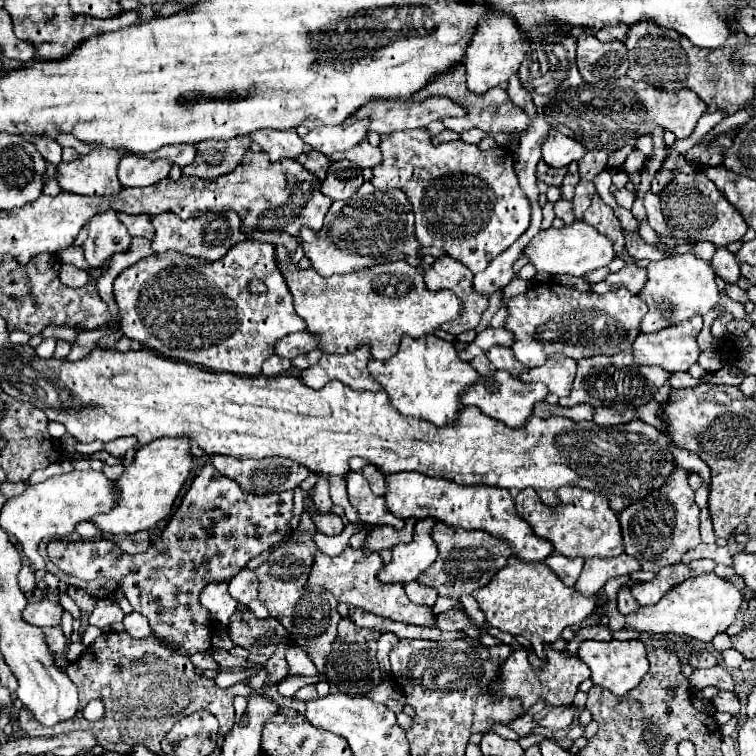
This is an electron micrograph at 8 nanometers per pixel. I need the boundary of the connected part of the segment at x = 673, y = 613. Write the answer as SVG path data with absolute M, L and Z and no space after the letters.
M703 574L695 576L695 580L687 580L675 592L669 592L653 606L641 606L635 614L625 616L625 628L635 628L641 632L655 632L655 634L675 634L681 638L697 638L701 642L711 642L715 634L725 632L737 620L741 604L745 596L741 590L727 578L717 574Z

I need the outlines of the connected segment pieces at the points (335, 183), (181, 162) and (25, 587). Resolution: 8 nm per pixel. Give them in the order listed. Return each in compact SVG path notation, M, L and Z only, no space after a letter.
M347 160L331 162L325 180L321 180L321 192L331 200L351 198L363 184L363 174L359 168L349 166Z
M175 144L175 146L161 148L159 152L153 152L151 156L167 156L171 162L183 168L193 162L193 158L197 156L197 148L193 144Z
M23 564L23 568L19 570L19 588L21 588L21 592L33 592L35 590L35 576L33 576L33 568L29 566L29 564Z

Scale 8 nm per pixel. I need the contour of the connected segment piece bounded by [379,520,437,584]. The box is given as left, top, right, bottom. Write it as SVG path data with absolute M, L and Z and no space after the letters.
M417 520L413 540L409 544L399 544L393 548L393 558L387 566L381 568L379 580L401 584L417 580L419 574L425 572L437 558L435 540L431 536L433 526L435 520Z

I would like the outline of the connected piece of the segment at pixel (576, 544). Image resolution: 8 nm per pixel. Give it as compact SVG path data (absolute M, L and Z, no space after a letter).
M533 488L521 490L515 498L515 506L531 530L549 540L555 550L567 558L591 558L591 556L619 556L623 554L623 532L617 514L609 508L609 502L603 494L583 490L583 488L559 488L559 504L543 504Z

